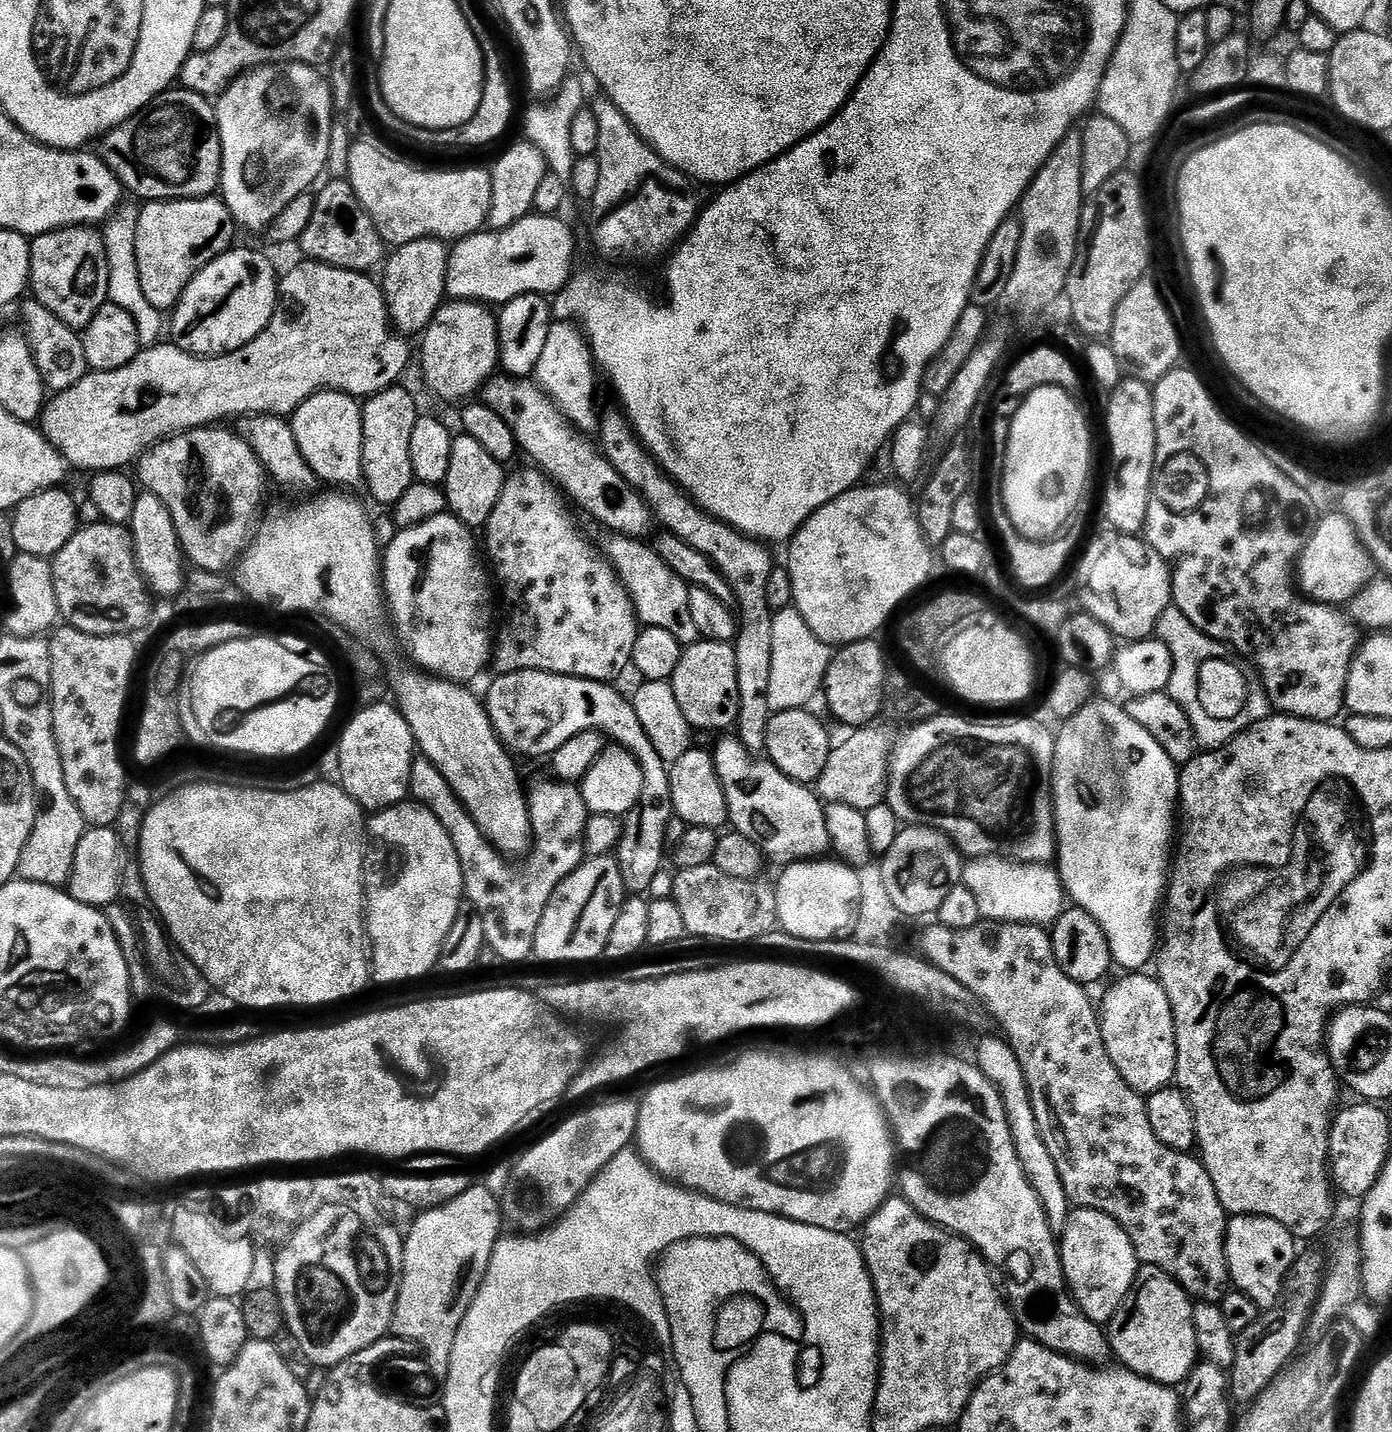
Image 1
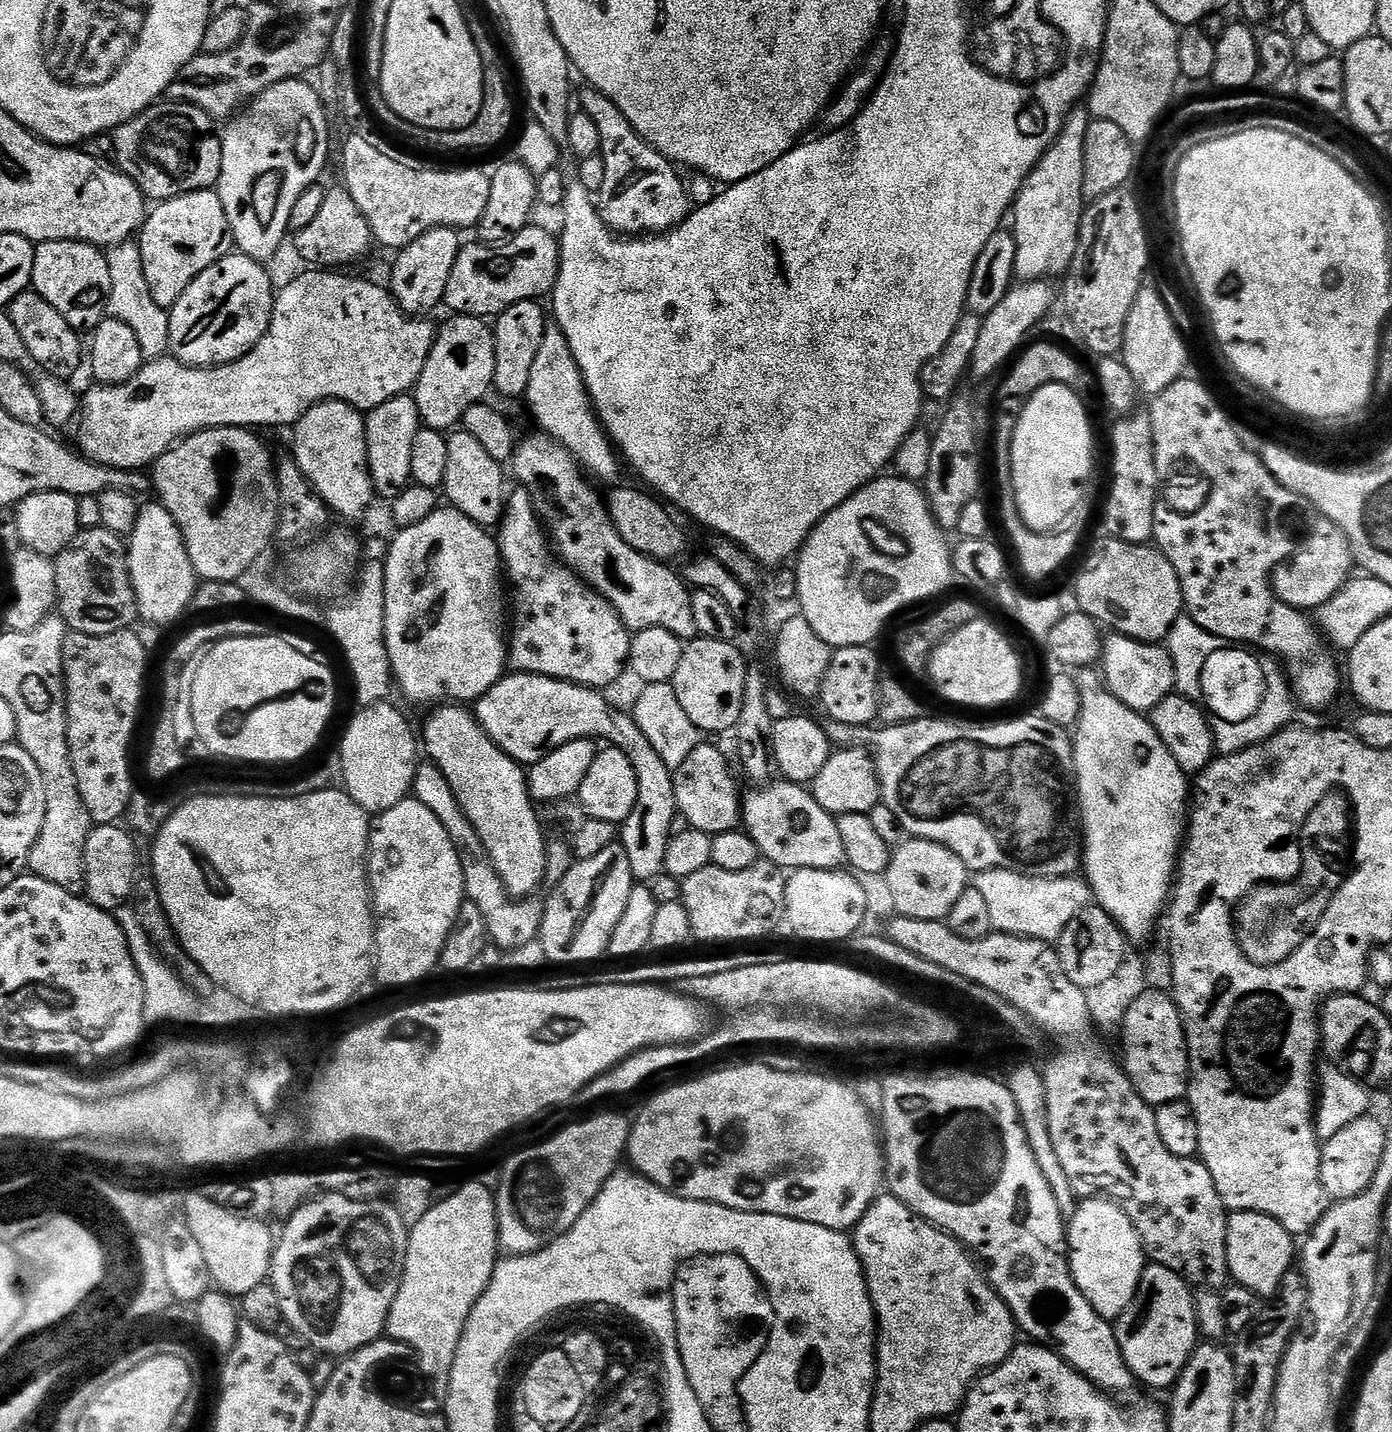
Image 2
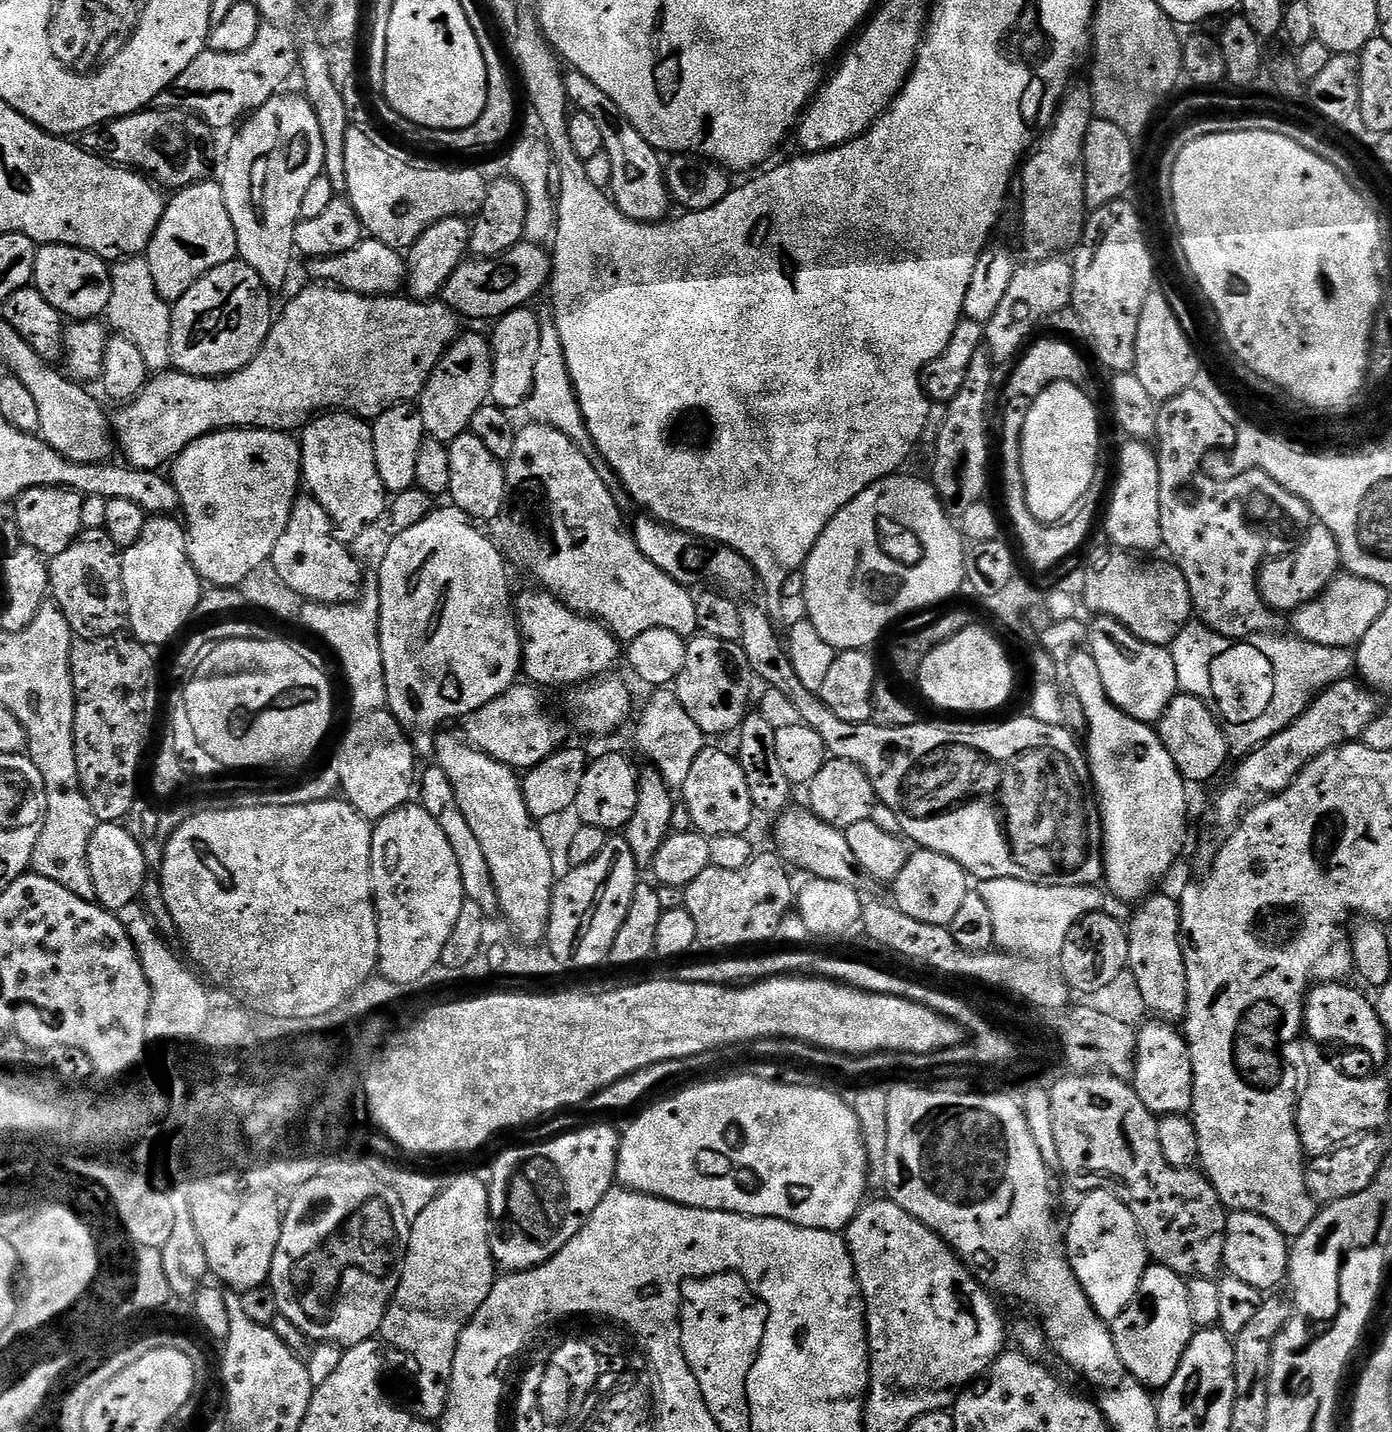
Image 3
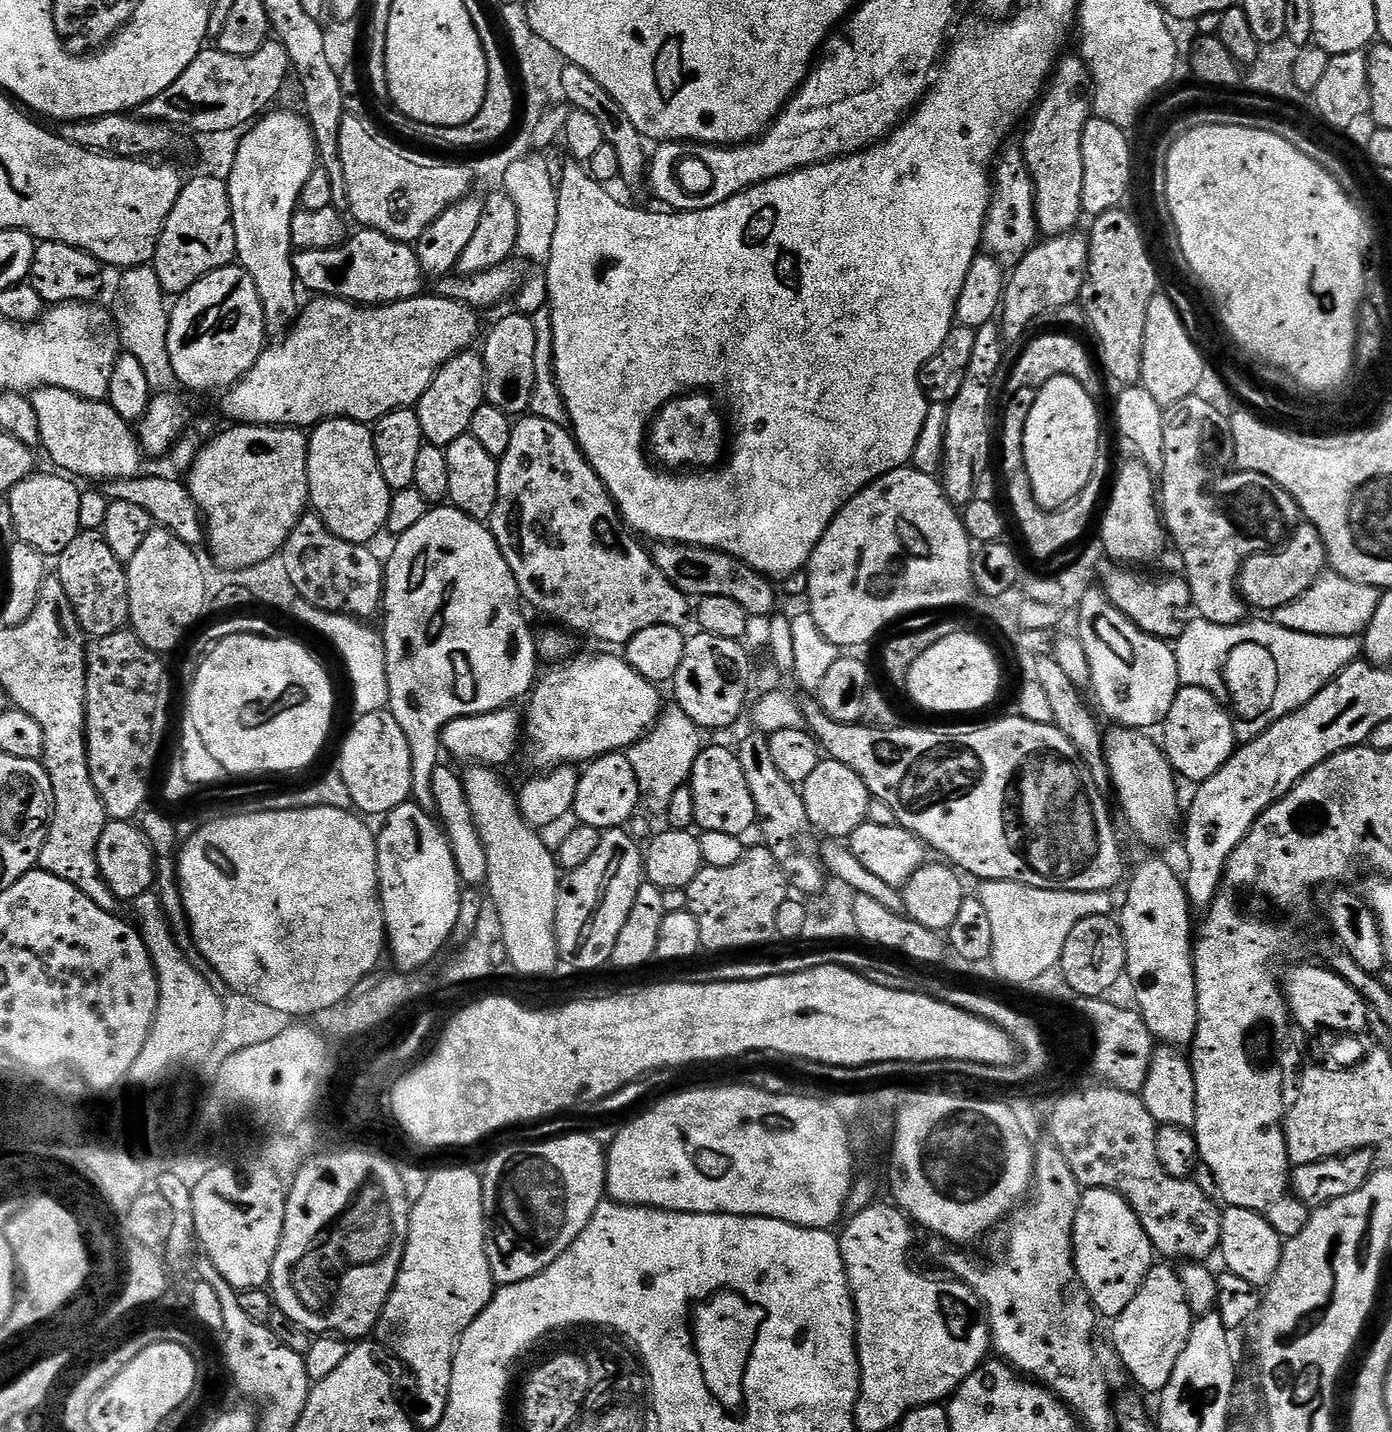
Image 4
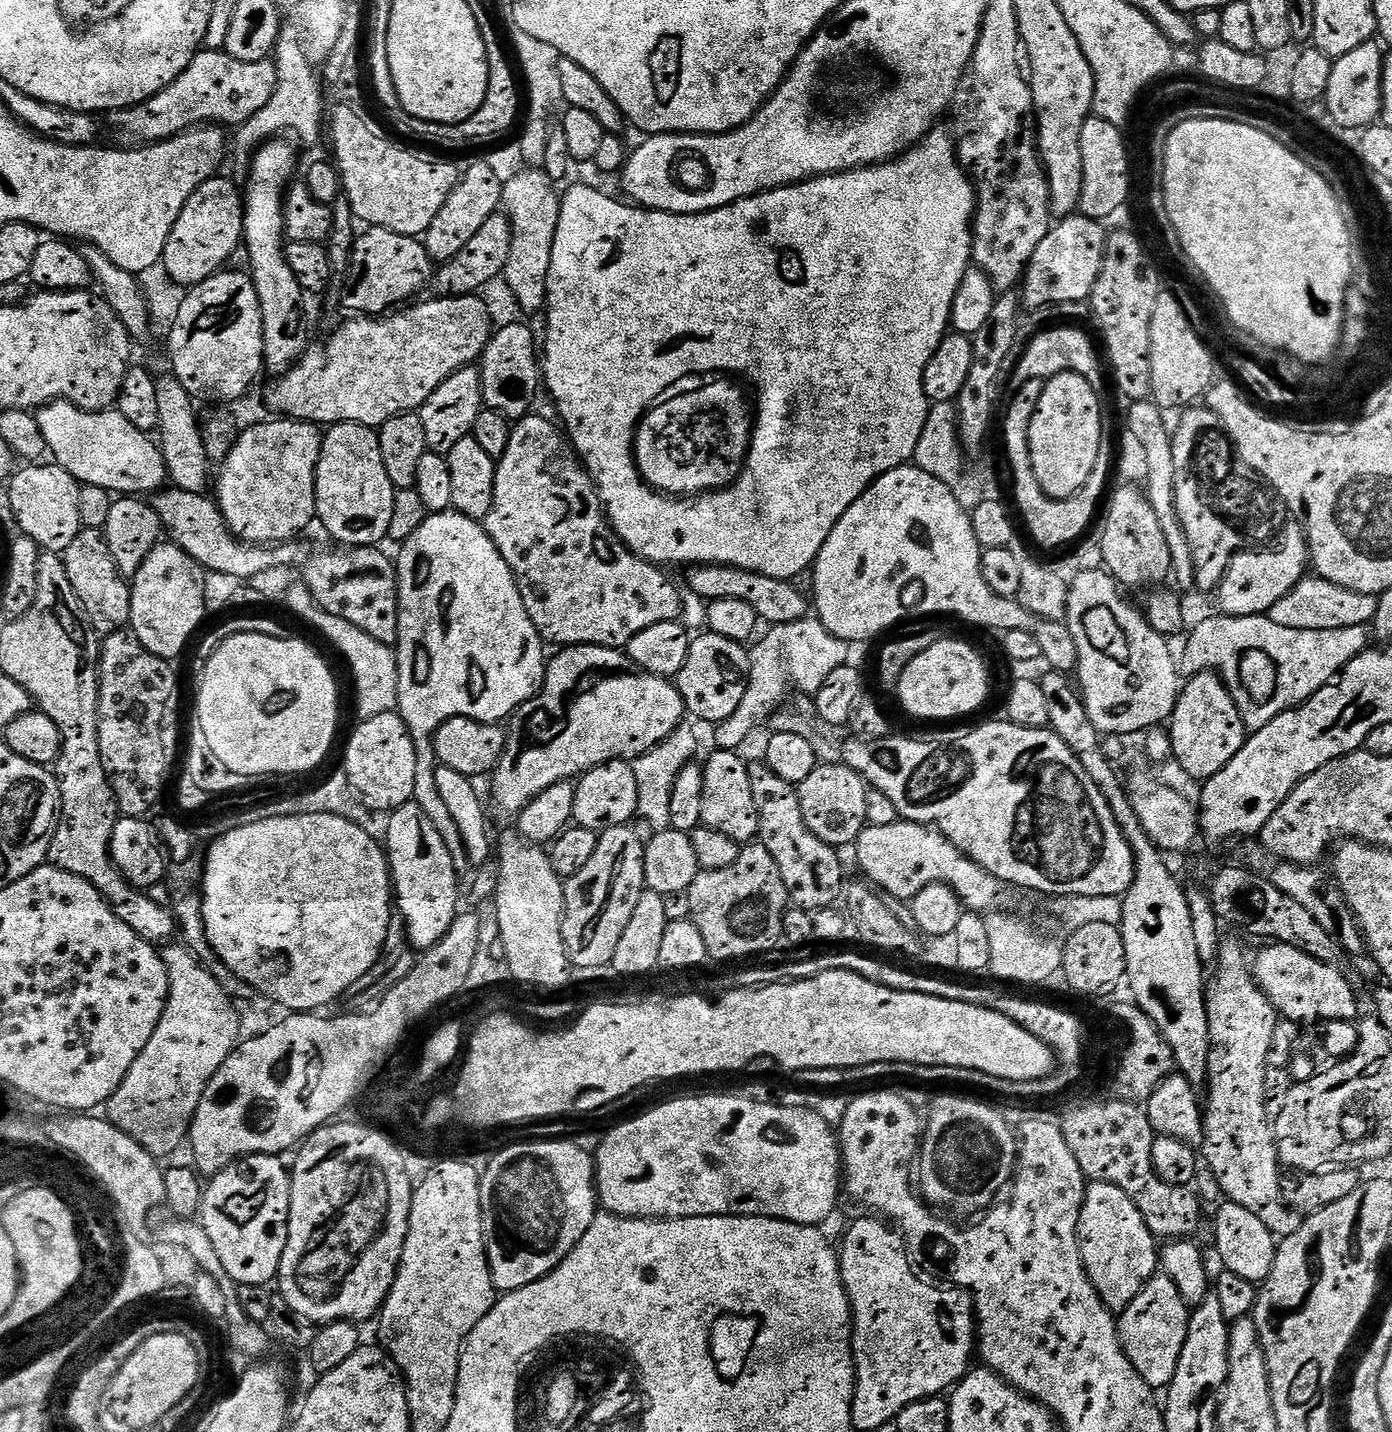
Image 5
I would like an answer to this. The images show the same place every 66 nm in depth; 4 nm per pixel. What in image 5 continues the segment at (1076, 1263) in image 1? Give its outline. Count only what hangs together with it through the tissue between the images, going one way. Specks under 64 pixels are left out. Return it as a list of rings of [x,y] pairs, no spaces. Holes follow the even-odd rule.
[[[1091,1181],[1084,1190],[1084,1205],[1078,1222],[1078,1238],[1080,1239],[1080,1253],[1086,1274],[1098,1290],[1105,1306],[1114,1314],[1119,1314],[1138,1298],[1138,1294],[1146,1286],[1146,1282],[1158,1272],[1158,1241],[1152,1231],[1146,1226],[1146,1218],[1134,1206],[1130,1194],[1113,1184]]]

